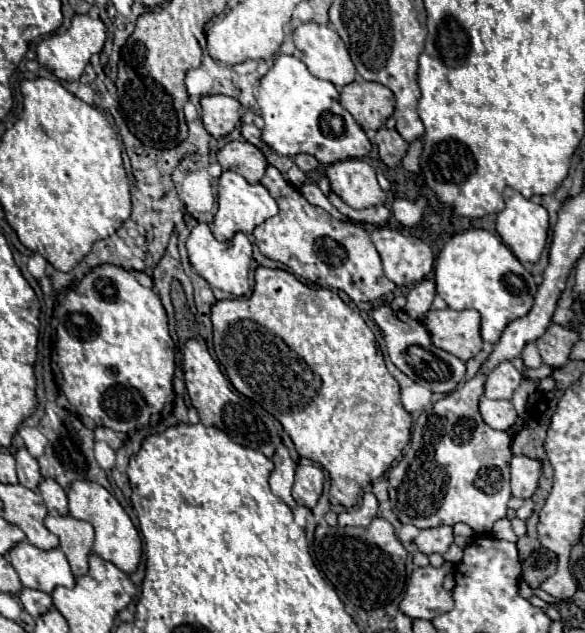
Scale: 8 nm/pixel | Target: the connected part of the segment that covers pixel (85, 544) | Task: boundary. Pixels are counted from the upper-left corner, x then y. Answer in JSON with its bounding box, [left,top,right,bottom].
[45,515,95,577]

